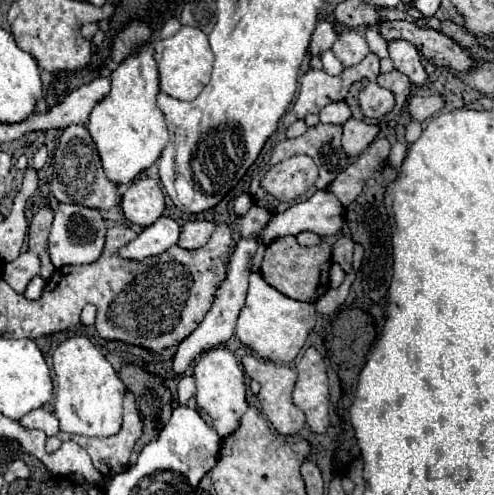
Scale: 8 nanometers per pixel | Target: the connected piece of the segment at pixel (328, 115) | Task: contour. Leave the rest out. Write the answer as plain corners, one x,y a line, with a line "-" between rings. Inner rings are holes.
344,100
342,102
330,102
328,106
324,106
320,110
318,116
320,116
320,122
324,122
324,124
344,124
352,116
352,110

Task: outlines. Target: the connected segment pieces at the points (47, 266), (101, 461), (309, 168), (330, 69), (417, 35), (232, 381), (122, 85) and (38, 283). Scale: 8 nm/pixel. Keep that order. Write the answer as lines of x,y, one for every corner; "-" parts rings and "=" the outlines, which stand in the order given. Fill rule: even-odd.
42,206
32,222
30,222
30,228
28,228
28,246
30,250
40,258
42,262
42,270
40,270
40,276
44,280
48,280
54,272
54,266
48,258
48,232
50,232
50,224
52,224
52,218
54,218
54,212
52,208
48,206
=
126,389
126,394
122,398
122,428
116,436
110,438
74,436
72,440
78,442
90,454
94,466
104,476
114,476
128,468
130,454
140,436
142,436
142,420
136,410
134,394
=
292,156
272,166
262,178
262,188
278,200
296,200
318,178
318,166
310,156
=
332,50
322,52
322,64
324,64
324,70
326,70
328,74
338,74
338,72
344,70
342,62
332,54
=
382,22
378,26
380,34
384,36
386,42
390,40
408,40
410,44
414,44
420,54
436,64
436,66
444,66
444,68
452,68
456,72
468,72
476,66
476,58
472,58
470,50
460,46
456,40
452,40
450,36
438,32
438,30
428,30
428,28
418,28
412,22
=
210,348
204,354
200,354
194,362
194,380
196,380
196,402
198,408
208,412
212,416
212,426
218,432
220,438
226,438
230,432
234,432
240,424
242,414
246,412
246,382
244,382
244,370
238,364
236,356
226,348
=
140,44
136,52
126,56
118,64
118,68
112,70
110,82
112,82
110,92
90,112
88,130
90,130
90,134
96,142
96,148
100,152
106,176
114,184
130,184
142,170
150,168
160,158
160,152
168,142
168,128
166,128
166,122
164,122
160,108
156,106
156,96
160,92
160,78
158,78
158,64
154,60
152,48
148,48
148,44
=
40,276
32,278
30,284
28,284
28,288
26,288
26,292
24,292
24,296
26,296
28,300
38,300
38,298
40,298
40,292
42,292
42,288
44,288
44,284
46,284
46,282
44,282

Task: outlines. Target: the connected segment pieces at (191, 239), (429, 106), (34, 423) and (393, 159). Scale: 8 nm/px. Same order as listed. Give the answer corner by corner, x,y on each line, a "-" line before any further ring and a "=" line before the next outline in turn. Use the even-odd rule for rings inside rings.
208,220
186,222
182,226
182,234
180,234
178,246
184,248
184,250
198,250
208,242
212,230
214,230
214,224
208,222
=
416,96
412,98
412,102
408,104
408,110
410,110
410,116
418,122
434,116
436,112
440,112
444,108
444,98
442,96
=
36,408
36,410
32,410
30,414
22,416
18,422
20,422
24,428
30,428
30,430
32,430
32,428
44,430
46,436
58,436
58,432
60,432
58,420
56,420
54,414
48,412
46,408
=
396,142
396,144
392,144
392,150
390,150
388,160
390,160
390,164
392,164
394,168
400,168
404,156
406,156
406,144
404,144
404,142

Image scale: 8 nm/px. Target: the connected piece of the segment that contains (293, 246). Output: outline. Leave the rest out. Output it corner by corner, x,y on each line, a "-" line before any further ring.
294,236
278,238
266,246
264,254
264,280
292,300
316,302
328,290
328,270
332,264
332,248
324,240
312,248
304,248

